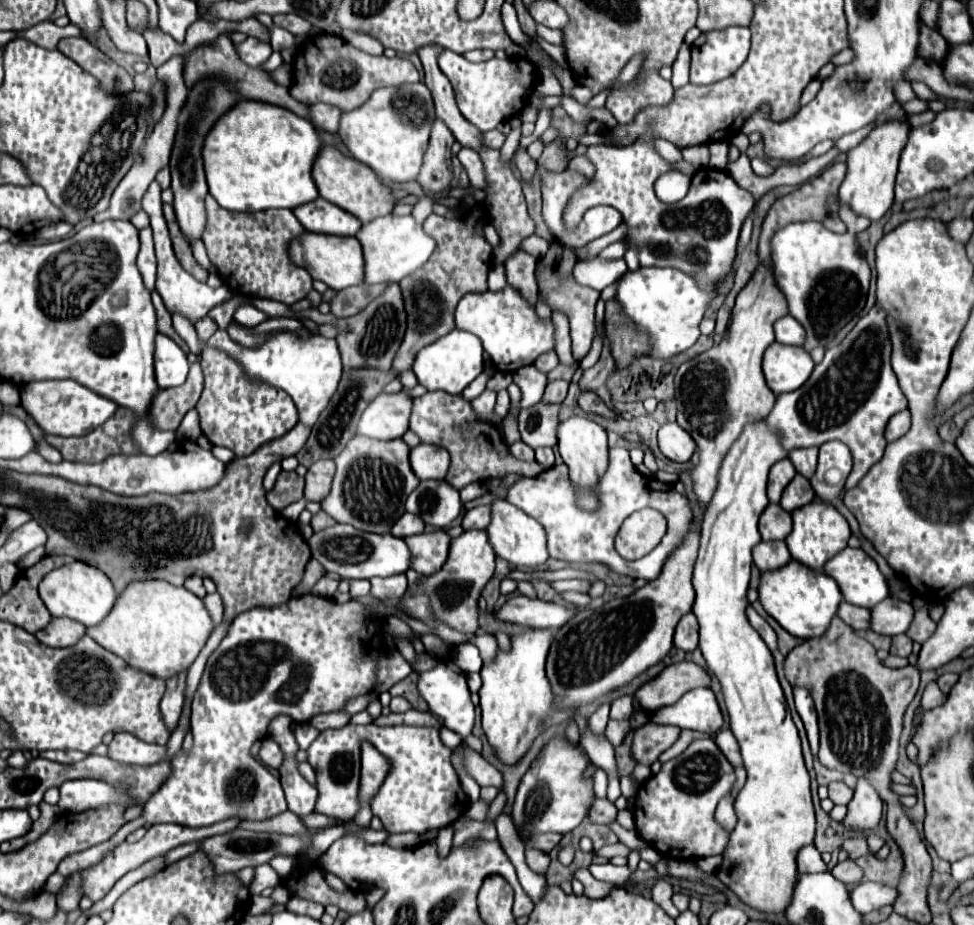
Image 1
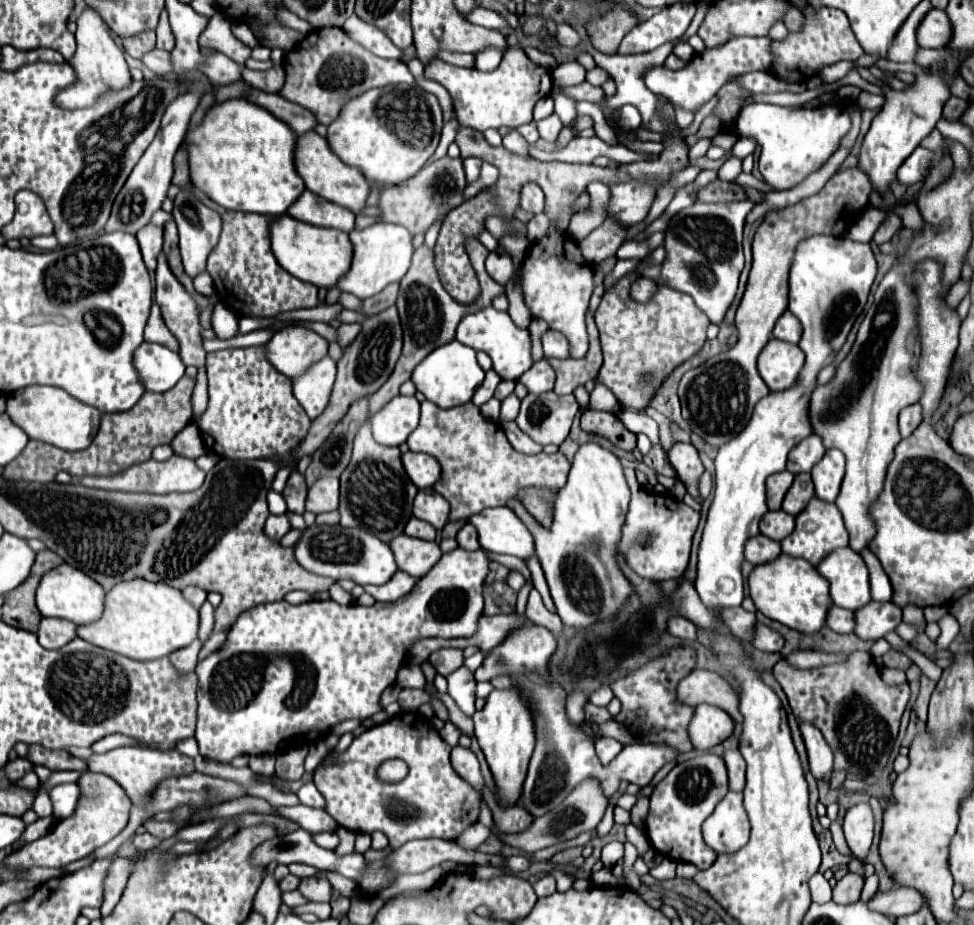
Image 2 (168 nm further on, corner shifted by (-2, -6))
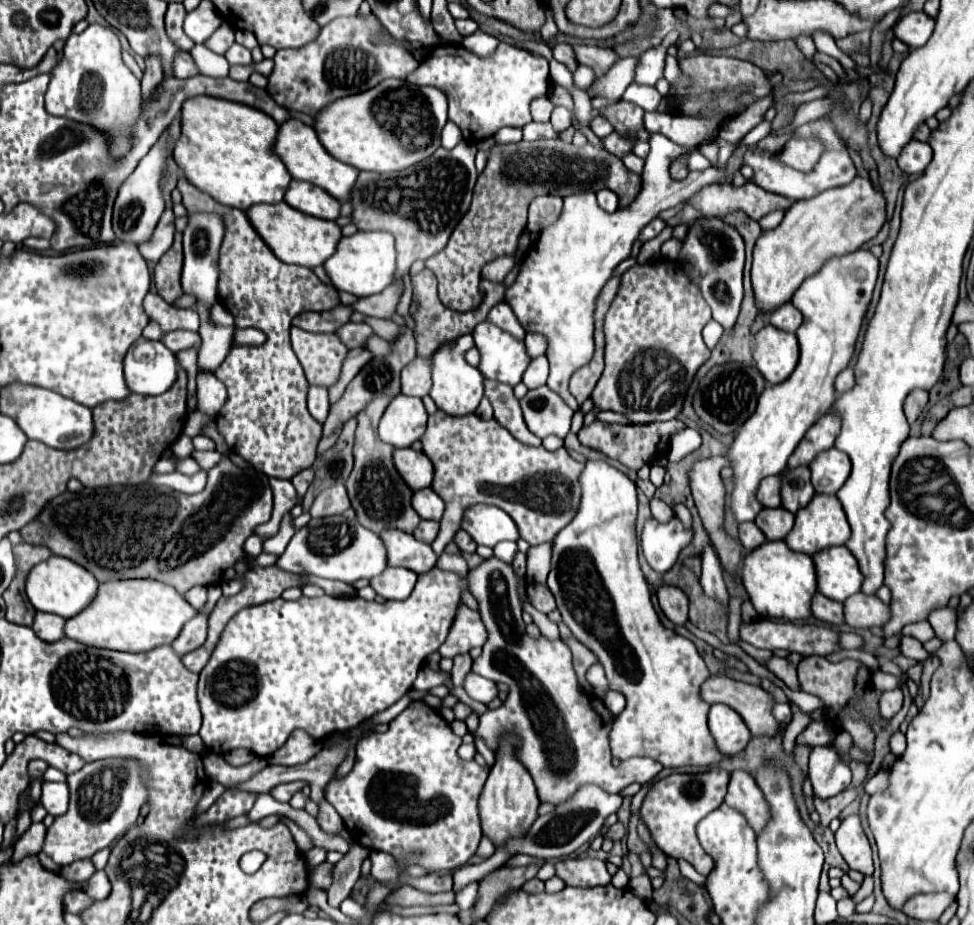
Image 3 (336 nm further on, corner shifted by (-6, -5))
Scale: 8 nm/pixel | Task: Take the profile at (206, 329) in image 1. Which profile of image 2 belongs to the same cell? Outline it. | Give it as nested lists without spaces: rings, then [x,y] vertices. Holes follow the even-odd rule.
[[[201,367],[197,370],[195,393],[193,393],[193,423],[197,419],[197,415],[201,411],[205,411],[205,405],[207,405],[207,373],[205,373],[205,367]]]

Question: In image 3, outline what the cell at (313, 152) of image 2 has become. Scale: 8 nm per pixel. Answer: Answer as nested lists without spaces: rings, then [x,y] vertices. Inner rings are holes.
[[[289,118],[283,124],[279,124],[279,132],[277,132],[277,146],[273,146],[273,150],[277,150],[277,156],[281,158],[281,162],[285,162],[285,168],[289,170],[291,178],[295,180],[305,180],[311,182],[319,188],[323,188],[325,192],[329,192],[333,198],[345,202],[345,198],[349,198],[351,188],[357,180],[359,170],[339,162],[337,158],[333,158],[319,142],[315,130],[307,124],[303,124],[301,120]]]

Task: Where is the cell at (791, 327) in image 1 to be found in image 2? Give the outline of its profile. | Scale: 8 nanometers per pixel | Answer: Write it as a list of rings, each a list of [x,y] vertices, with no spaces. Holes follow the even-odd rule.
[[[785,311],[779,317],[779,321],[775,323],[775,329],[773,329],[773,337],[781,339],[781,341],[787,341],[787,343],[799,343],[801,333],[803,333],[801,323],[789,311]]]

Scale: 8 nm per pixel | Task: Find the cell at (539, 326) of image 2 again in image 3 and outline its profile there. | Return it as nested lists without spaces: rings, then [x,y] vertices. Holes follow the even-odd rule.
[[[539,356],[535,360],[531,360],[531,364],[527,366],[525,374],[523,374],[523,384],[531,390],[531,388],[539,388],[547,382],[547,372],[549,372],[549,364],[545,356]]]

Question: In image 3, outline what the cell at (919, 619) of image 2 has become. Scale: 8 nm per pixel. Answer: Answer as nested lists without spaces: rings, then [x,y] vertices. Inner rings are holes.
[[[925,620],[925,622],[917,622],[917,624],[905,626],[901,634],[913,636],[913,638],[917,638],[919,642],[927,642],[927,640],[931,640],[931,638],[935,636],[935,634],[933,634],[933,628],[931,628],[931,624],[929,624],[927,620]]]

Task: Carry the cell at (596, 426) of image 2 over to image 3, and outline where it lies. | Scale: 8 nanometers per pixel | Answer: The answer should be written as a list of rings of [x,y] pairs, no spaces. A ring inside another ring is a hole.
[[[669,420],[669,422],[653,422],[653,424],[643,424],[643,426],[623,426],[623,424],[603,424],[603,422],[593,422],[591,426],[583,426],[579,432],[579,442],[583,446],[589,446],[593,450],[603,452],[605,456],[619,460],[623,466],[631,468],[631,470],[639,470],[645,464],[651,464],[653,458],[657,458],[659,454],[669,450],[671,438],[681,432],[685,426],[685,422],[681,420]]]

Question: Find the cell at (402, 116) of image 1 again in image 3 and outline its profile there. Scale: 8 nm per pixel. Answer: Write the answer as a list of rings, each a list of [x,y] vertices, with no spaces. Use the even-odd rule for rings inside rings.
[[[389,78],[371,90],[329,102],[329,106],[317,114],[313,128],[325,150],[341,162],[357,170],[395,172],[429,158],[441,146],[445,122],[447,98],[441,90]],[[373,108],[377,108],[377,116]]]

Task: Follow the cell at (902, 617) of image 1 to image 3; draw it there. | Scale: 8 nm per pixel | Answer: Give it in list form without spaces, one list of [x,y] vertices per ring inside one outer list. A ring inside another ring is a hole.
[[[853,594],[853,598],[843,602],[845,610],[845,624],[851,628],[871,628],[883,626],[889,620],[889,606],[883,604],[877,596],[867,594]]]

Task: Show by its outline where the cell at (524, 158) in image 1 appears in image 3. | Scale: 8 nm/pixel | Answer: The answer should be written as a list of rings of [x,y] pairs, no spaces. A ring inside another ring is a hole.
[[[539,196],[529,206],[529,224],[527,230],[531,234],[539,234],[545,230],[545,226],[551,226],[557,220],[557,214],[561,214],[563,198],[559,196]]]

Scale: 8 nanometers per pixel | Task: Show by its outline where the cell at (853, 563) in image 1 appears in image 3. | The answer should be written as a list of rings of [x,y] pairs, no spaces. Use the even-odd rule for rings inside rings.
[[[847,546],[819,550],[813,554],[813,562],[817,570],[817,592],[823,596],[843,602],[861,590],[863,574]]]

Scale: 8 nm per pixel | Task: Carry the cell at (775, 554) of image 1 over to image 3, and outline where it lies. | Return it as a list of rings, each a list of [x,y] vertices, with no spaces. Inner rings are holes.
[[[741,522],[739,524],[739,540],[745,546],[745,550],[751,552],[751,550],[755,550],[757,546],[761,546],[765,542],[765,536],[755,526],[755,522]]]

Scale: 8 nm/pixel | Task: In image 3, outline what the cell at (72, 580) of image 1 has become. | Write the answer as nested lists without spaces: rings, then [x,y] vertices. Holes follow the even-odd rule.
[[[51,556],[45,562],[39,562],[37,566],[33,566],[25,582],[25,594],[35,610],[71,618],[79,614],[95,598],[97,584],[99,582],[95,580],[95,576],[89,574],[89,570],[85,570],[83,566],[75,564],[73,560],[61,558],[61,556]]]

